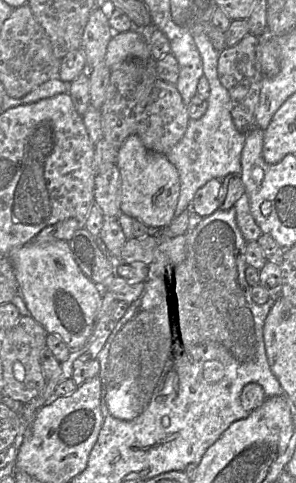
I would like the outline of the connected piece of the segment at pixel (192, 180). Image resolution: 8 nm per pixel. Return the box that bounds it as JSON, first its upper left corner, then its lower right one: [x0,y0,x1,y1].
[166,32,246,217]

